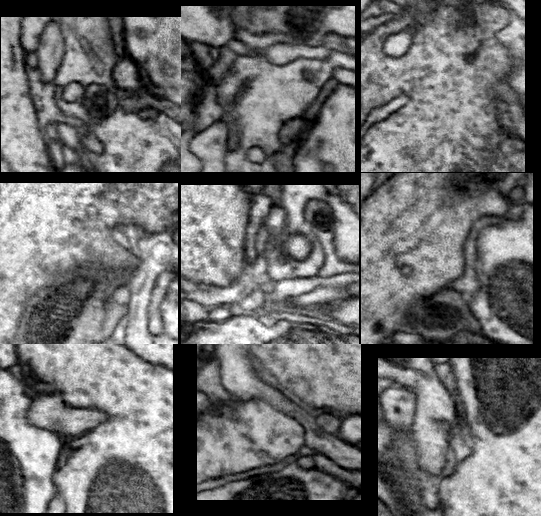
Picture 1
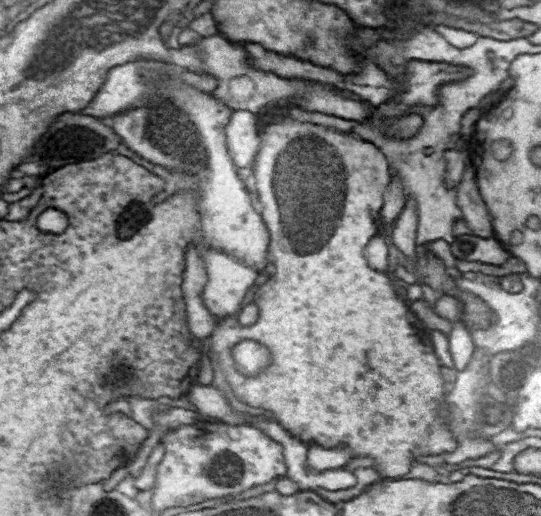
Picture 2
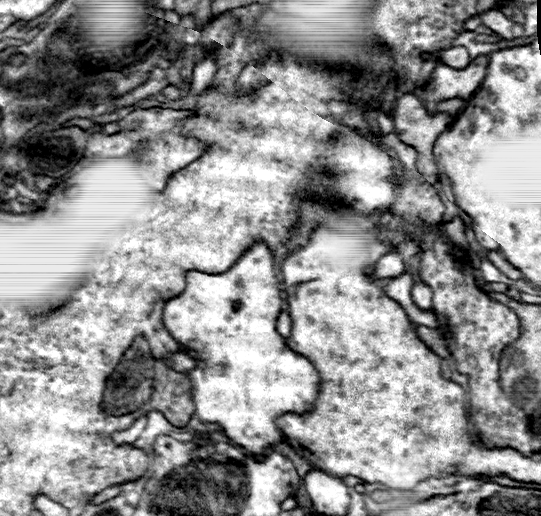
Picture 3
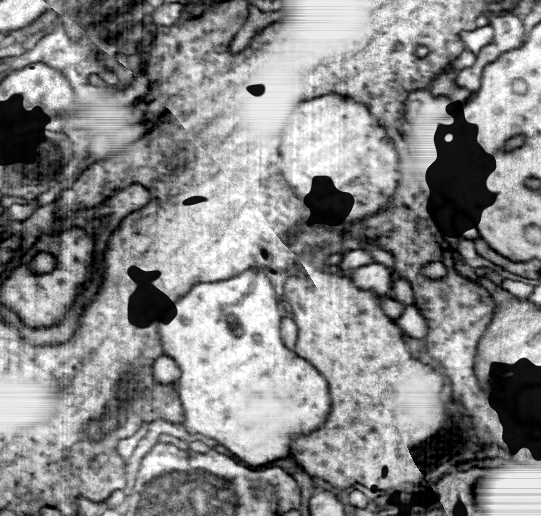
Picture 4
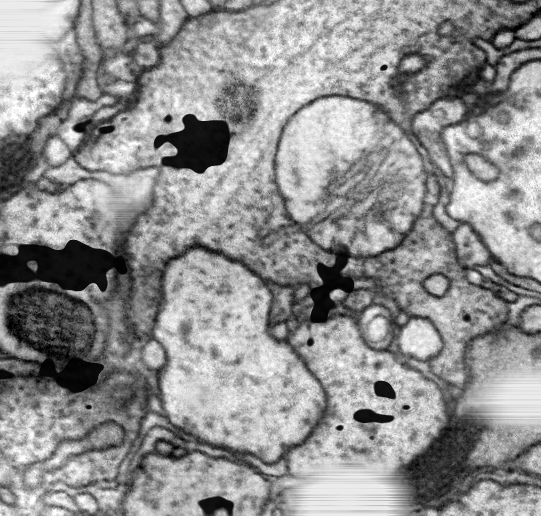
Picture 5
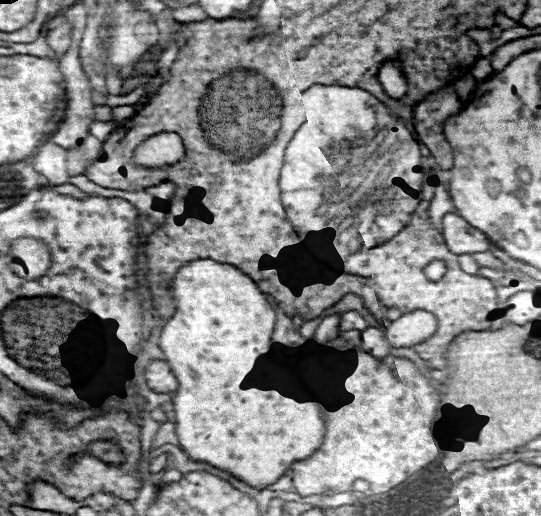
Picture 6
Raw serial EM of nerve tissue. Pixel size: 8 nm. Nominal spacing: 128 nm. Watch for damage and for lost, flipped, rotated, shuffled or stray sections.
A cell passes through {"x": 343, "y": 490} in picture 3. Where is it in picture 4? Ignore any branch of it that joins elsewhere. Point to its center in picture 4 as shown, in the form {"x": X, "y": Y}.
{"x": 327, "y": 512}

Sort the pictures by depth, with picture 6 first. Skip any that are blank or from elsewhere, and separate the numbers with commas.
6, 5, 4, 3, 2, 1

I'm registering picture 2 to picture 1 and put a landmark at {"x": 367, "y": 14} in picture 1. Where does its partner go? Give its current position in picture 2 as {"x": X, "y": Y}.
{"x": 23, "y": 186}

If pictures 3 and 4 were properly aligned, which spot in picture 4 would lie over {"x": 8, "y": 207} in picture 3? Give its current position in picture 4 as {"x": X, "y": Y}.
{"x": 6, "y": 212}

